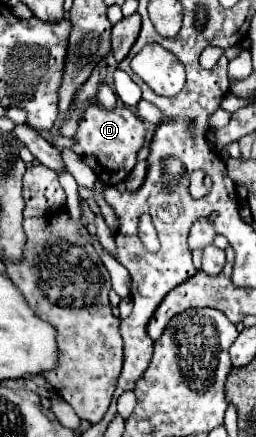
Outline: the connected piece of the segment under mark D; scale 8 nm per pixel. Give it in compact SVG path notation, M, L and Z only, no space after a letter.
M96 104L86 108L86 116L82 118L78 132L76 132L76 148L74 152L80 158L88 158L92 160L92 168L102 174L104 182L108 182L108 186L114 186L118 182L122 182L132 168L136 166L136 154L144 144L144 124L142 120L132 112L132 110L102 110Z

